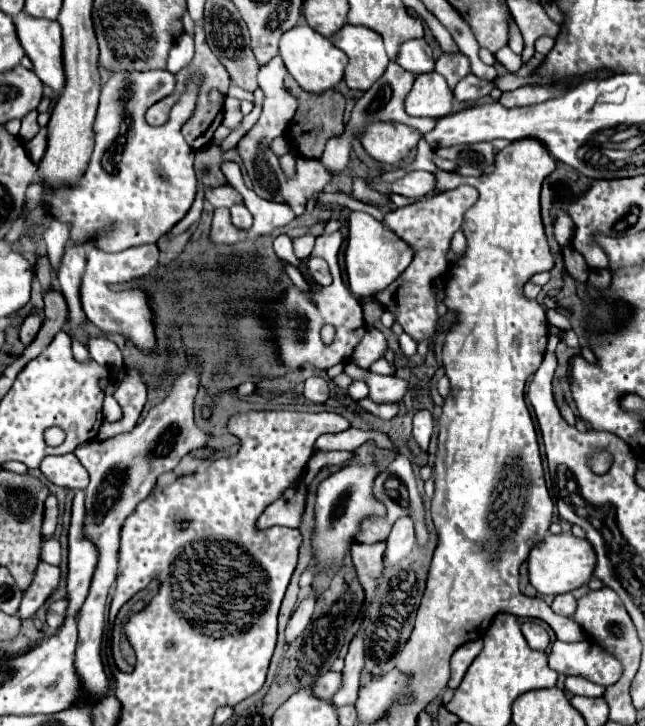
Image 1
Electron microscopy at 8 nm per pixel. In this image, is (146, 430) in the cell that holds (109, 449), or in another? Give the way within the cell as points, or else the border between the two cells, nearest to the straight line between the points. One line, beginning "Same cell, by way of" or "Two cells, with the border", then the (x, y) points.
Same cell, by way of (127, 445)

